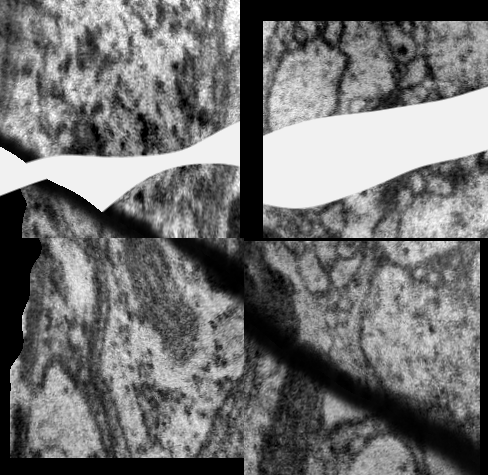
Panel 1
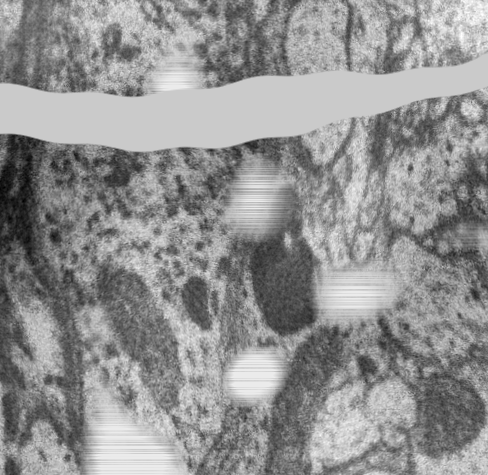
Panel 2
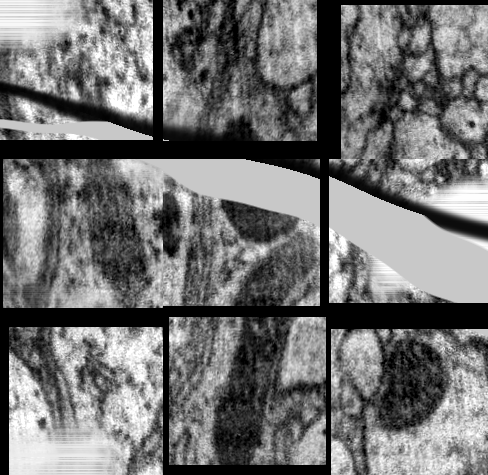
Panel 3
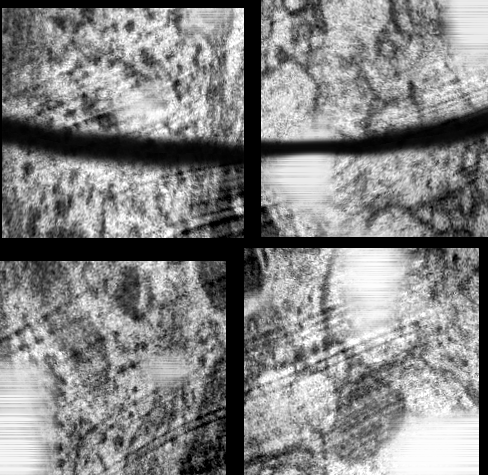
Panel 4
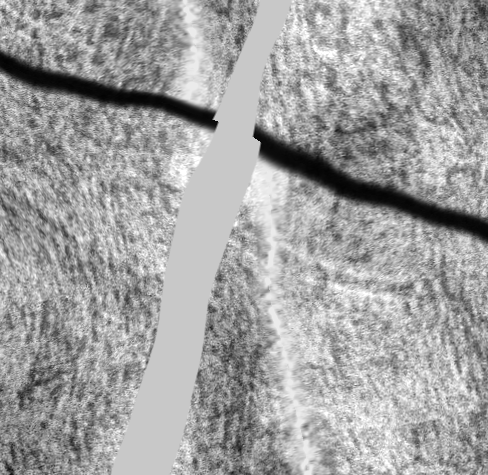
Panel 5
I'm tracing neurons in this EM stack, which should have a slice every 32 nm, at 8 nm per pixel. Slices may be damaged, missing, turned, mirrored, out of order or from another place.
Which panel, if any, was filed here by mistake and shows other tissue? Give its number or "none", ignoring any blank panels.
none

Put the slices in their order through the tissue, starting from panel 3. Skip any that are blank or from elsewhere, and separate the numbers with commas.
3, 1, 2, 4, 5

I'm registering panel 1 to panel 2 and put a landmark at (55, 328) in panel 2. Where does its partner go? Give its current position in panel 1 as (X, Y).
(88, 273)

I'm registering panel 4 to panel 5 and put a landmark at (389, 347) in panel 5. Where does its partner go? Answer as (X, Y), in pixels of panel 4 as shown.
(389, 407)

